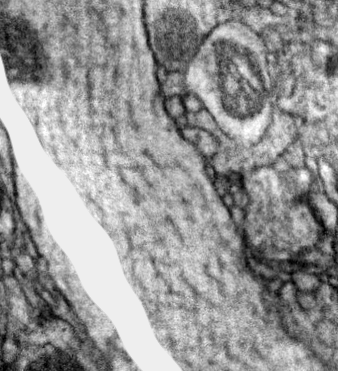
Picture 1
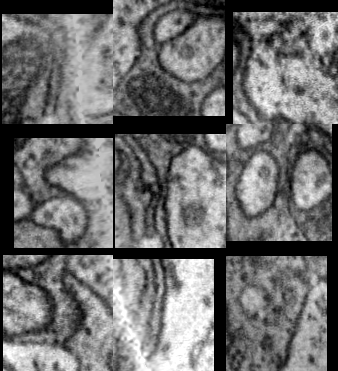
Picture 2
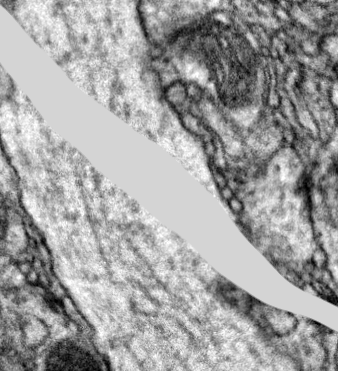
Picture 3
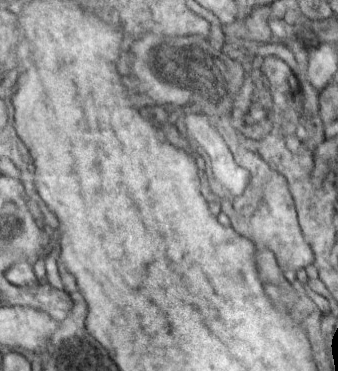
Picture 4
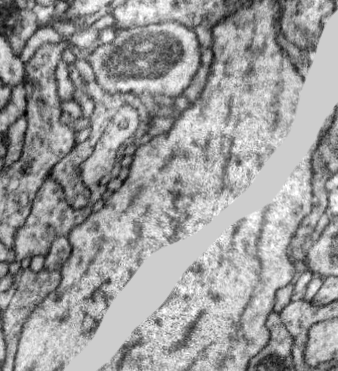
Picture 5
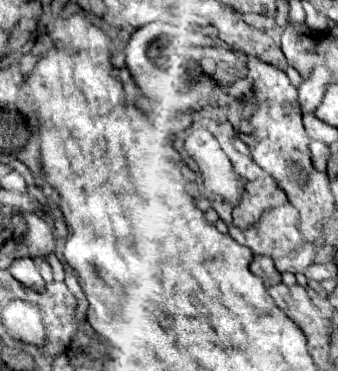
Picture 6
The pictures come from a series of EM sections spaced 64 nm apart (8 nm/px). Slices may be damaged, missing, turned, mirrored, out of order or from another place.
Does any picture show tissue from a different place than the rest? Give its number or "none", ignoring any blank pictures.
2

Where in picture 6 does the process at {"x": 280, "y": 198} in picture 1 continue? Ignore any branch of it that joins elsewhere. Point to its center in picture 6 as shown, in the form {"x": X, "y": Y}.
{"x": 276, "y": 233}

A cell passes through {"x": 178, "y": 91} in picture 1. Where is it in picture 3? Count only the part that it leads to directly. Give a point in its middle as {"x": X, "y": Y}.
{"x": 168, "y": 76}

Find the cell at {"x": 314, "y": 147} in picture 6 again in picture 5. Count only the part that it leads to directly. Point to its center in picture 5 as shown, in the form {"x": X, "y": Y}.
{"x": 14, "y": 139}

